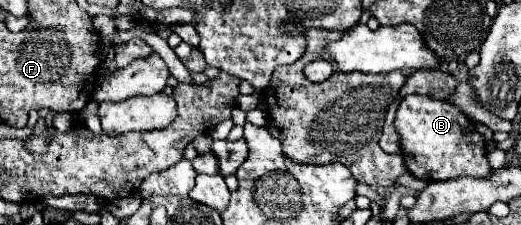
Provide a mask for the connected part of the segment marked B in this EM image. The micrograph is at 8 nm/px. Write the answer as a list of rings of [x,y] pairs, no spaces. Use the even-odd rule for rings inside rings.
[[[427,95],[405,97],[395,115],[395,129],[407,171],[417,179],[443,181],[461,175],[483,179],[493,171],[487,161],[485,137],[475,129],[475,123],[449,101]]]

